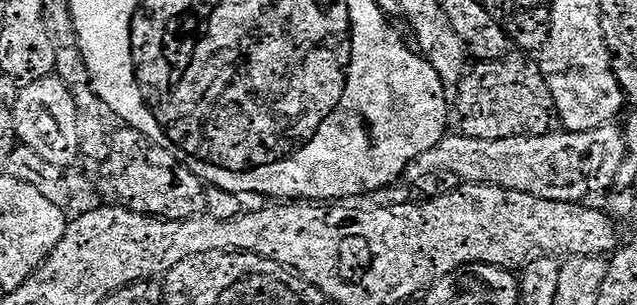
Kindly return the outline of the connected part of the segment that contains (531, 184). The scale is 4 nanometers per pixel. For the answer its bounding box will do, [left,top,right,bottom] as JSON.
[403,133,589,203]

